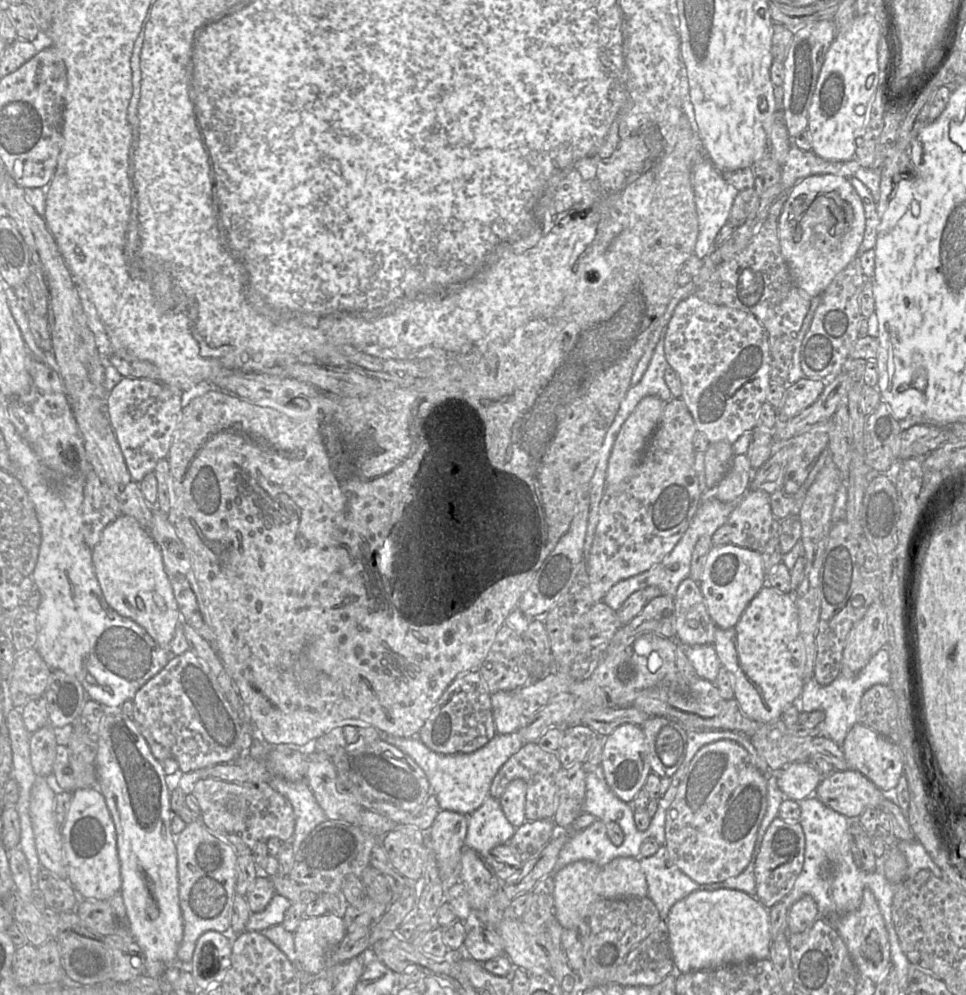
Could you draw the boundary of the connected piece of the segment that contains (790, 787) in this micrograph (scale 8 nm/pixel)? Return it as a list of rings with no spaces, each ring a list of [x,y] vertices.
[[[806,761],[793,762],[776,773],[777,786],[785,798],[801,801],[812,796],[823,779]]]

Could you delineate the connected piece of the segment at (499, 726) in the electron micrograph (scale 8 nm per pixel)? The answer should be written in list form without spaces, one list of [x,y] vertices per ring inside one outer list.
[[[498,691],[491,695],[491,703],[496,732],[498,734],[510,734],[516,732],[523,725],[523,718],[529,718],[523,717],[519,713],[519,701],[517,698],[517,693],[515,691]]]

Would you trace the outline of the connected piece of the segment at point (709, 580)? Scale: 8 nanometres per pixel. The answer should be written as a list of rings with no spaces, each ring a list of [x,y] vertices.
[[[734,544],[713,546],[706,558],[699,581],[708,613],[720,629],[732,628],[751,600],[766,585],[762,554]]]

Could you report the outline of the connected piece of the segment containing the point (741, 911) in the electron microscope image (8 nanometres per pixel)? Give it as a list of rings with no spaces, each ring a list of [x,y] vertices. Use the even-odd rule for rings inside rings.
[[[724,888],[692,892],[671,907],[665,921],[676,974],[769,958],[768,909],[743,891]]]

